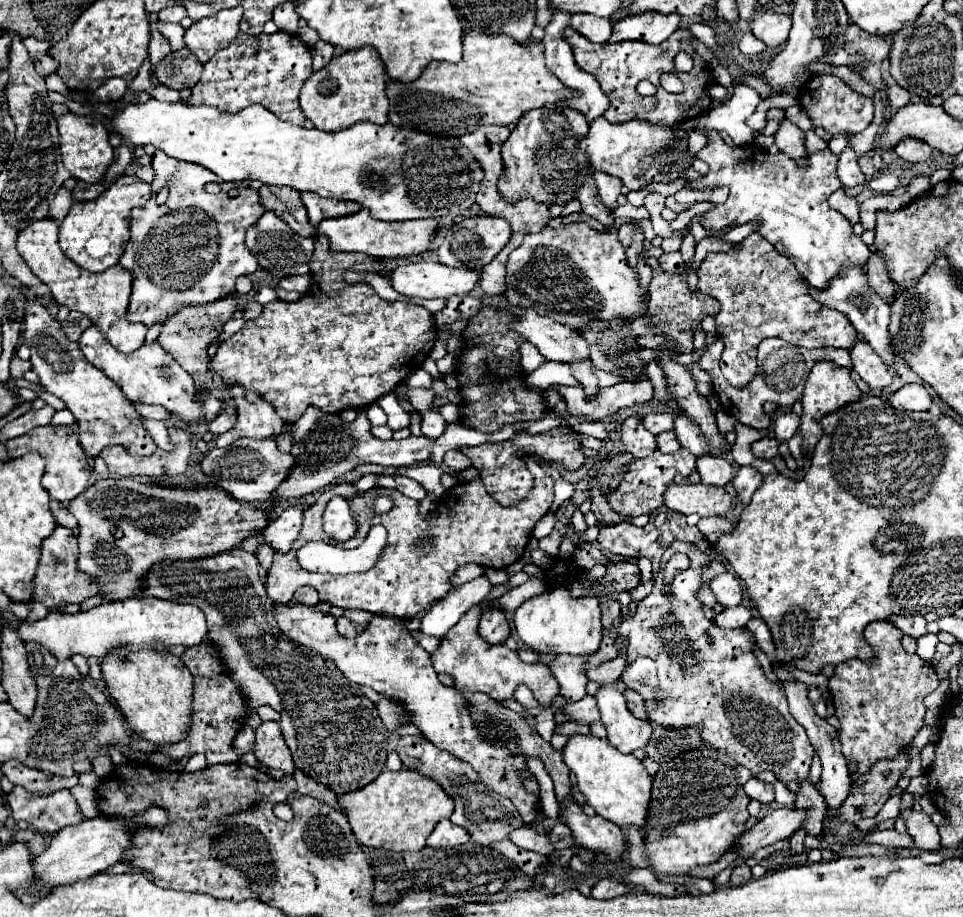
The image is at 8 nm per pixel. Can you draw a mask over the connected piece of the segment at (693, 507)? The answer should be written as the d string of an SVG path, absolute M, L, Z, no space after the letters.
M696 482L696 484L672 484L664 492L664 504L670 510L682 512L682 514L694 514L696 512L700 516L726 516L730 506L732 506L732 496L720 486L706 486L702 482Z

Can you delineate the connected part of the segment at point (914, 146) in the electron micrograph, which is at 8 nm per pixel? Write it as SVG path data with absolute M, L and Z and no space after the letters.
M902 140L898 142L894 152L906 162L926 162L932 154L932 148L922 140Z

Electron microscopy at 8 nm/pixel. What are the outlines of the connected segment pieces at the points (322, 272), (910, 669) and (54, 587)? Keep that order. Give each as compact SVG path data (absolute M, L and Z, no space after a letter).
M318 236L318 238L316 238L316 250L314 250L312 260L310 260L310 270L312 270L312 276L314 276L314 286L310 286L310 290L308 290L298 302L280 302L280 300L274 300L274 302L266 304L264 310L262 310L262 314L260 314L258 318L246 320L246 324L244 324L234 336L230 336L228 340L224 340L224 342L218 346L218 350L216 350L214 358L212 358L212 362L210 362L212 370L224 380L224 384L230 386L230 384L234 382L234 384L238 384L238 386L242 386L242 388L256 390L266 402L270 402L270 404L278 410L278 414L282 416L282 420L284 420L286 424L296 422L296 420L304 414L304 410L306 410L310 404L312 404L312 406L318 406L318 408L324 410L324 412L332 412L332 414L338 414L338 412L342 412L342 410L346 410L346 408L362 408L362 406L374 404L382 394L388 394L388 392L392 392L398 384L402 384L402 382L410 376L410 372L414 372L416 368L420 368L422 362L428 358L428 354L430 354L434 342L436 342L434 318L432 318L432 312L428 312L426 308L416 306L416 304L410 304L410 302L386 302L386 300L382 300L382 298L380 298L370 286L366 286L366 284L354 284L354 286L350 286L350 284L344 282L344 276L342 276L344 270L384 272L378 258L364 256L364 254L340 254L340 252L332 252L332 250L328 248L326 238Z
M884 620L870 622L864 630L864 638L872 646L874 658L866 662L858 658L846 660L834 668L834 676L828 680L834 716L840 722L836 732L842 754L856 766L856 770L850 772L852 780L868 774L878 760L896 758L898 752L908 748L924 726L924 698L940 684L932 664L902 648L902 632L894 624Z
M56 526L56 530L48 538L44 538L44 542L42 542L42 558L48 558L48 564L38 564L38 568L36 568L34 594L32 594L34 602L42 602L48 608L54 608L54 606L58 606L62 602L80 604L86 598L98 594L98 586L94 586L94 582L90 582L90 578L86 578L86 574L82 574L76 568L78 542L76 542L76 536L72 534L70 528Z

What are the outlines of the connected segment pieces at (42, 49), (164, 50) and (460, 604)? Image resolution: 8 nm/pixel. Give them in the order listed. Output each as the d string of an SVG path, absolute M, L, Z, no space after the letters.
M22 38L22 42L24 42L24 46L26 46L26 50L30 52L30 56L36 60L38 56L40 56L40 60L42 60L42 54L46 54L48 52L48 48L50 48L50 44L46 44L46 42L40 42L38 38Z
M150 14L150 24L152 24L152 34L156 34L156 36L152 36L150 38L150 48L148 48L148 52L150 52L150 60L152 60L152 66L156 66L172 48L170 48L170 44L168 44L168 40L164 40L164 36L160 36L158 34L158 30L156 30L156 26L154 26L154 18L158 18L156 14Z
M480 576L476 580L470 580L462 586L456 586L452 592L448 592L446 598L438 600L420 620L420 632L426 636L444 638L444 634L462 618L462 614L474 606L480 604L492 590L492 584L486 576Z

